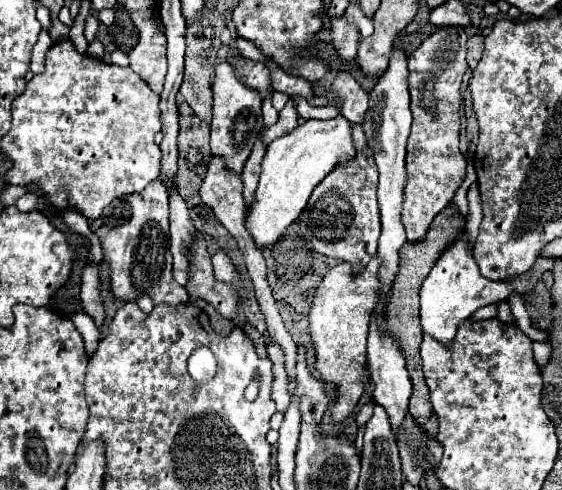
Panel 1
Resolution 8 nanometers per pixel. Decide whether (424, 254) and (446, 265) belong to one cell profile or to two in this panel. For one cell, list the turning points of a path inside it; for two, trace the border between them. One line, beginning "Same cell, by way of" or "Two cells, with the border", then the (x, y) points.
Two cells, with the border (419, 313), (419, 292), (424, 279), (426, 279), (430, 269), (440, 258), (442, 251), (448, 245), (451, 245), (452, 241), (457, 239), (464, 230)

